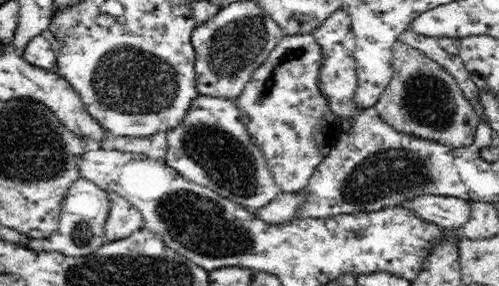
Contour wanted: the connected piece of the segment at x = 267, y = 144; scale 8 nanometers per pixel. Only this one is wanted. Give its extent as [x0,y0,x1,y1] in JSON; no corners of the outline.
[234,34,342,192]

